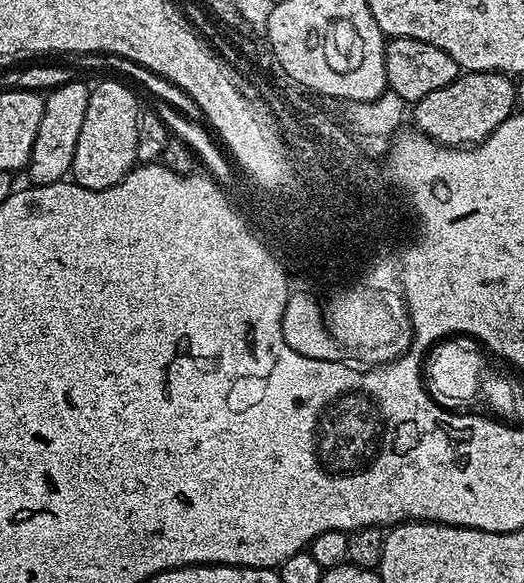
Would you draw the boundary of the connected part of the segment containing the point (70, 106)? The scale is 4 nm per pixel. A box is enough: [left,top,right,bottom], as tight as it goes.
[24,79,90,185]

